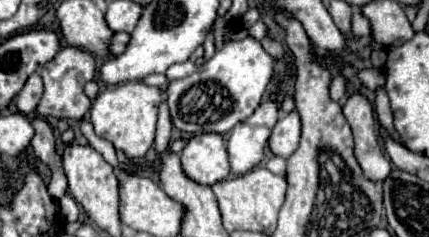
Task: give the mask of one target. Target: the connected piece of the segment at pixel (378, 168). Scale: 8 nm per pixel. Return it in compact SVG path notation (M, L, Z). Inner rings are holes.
M354 93L344 103L344 117L350 125L354 140L354 155L364 175L372 181L384 181L390 175L392 165L378 141L372 105L364 95Z

